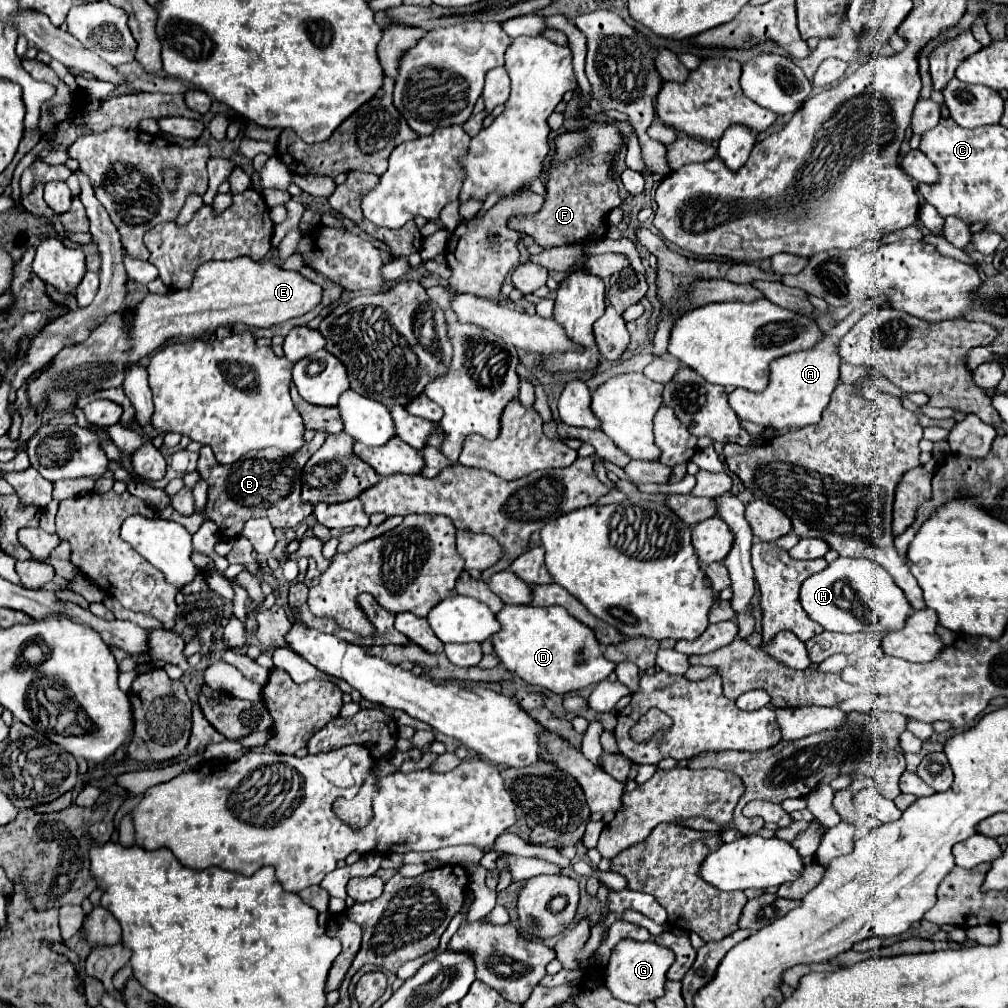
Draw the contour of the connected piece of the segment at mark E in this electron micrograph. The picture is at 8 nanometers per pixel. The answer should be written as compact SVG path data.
M250 257L232 261L208 261L198 267L192 287L186 291L170 291L166 295L148 293L146 299L134 309L132 325L126 325L122 313L110 315L92 335L74 347L62 349L48 371L42 371L36 381L30 383L30 403L36 407L46 399L52 411L72 411L76 401L88 397L100 389L120 387L124 371L132 363L138 363L144 355L156 351L168 339L196 339L206 333L214 333L222 325L244 323L248 327L272 327L288 319L302 317L312 311L322 297L322 287L304 279L296 271L284 271L272 261L254 263Z

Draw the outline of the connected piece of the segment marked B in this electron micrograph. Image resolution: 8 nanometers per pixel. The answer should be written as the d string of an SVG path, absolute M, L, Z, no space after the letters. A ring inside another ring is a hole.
M316 433L310 443L304 443L304 447L300 451L294 451L292 455L284 455L282 451L264 449L264 451L244 455L234 465L220 465L214 459L210 447L204 445L200 449L200 459L198 459L198 473L210 485L208 487L208 503L204 507L204 513L192 513L190 517L184 517L176 509L166 507L160 511L160 517L182 523L190 533L196 533L200 529L202 521L210 519L218 525L222 539L240 537L244 523L252 517L266 517L266 519L270 519L272 527L280 527L280 529L296 527L312 513L312 505L302 503L302 499L300 499L302 467L316 453L316 449L322 447L326 437L328 437L326 433Z

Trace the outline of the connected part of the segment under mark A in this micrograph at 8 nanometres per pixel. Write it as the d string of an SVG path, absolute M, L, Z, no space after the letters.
M879 296L876 299L866 301L864 309L860 313L850 313L844 321L840 321L836 327L828 329L824 333L824 339L816 343L816 347L800 353L792 353L780 359L774 359L770 363L770 381L768 387L762 393L752 393L746 389L736 389L730 393L730 407L736 411L736 415L744 421L758 423L762 427L774 427L774 429L800 429L806 425L816 425L822 417L822 411L826 409L832 391L838 385L840 375L840 339L848 333L848 329L860 319L862 313L870 311L872 307L878 307L886 303L886 297Z

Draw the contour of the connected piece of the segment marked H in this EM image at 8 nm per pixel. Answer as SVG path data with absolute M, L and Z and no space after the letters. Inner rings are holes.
M836 559L824 571L808 577L800 591L800 601L810 619L828 631L838 633L880 633L898 631L904 627L912 607L904 591L892 577L868 559Z

